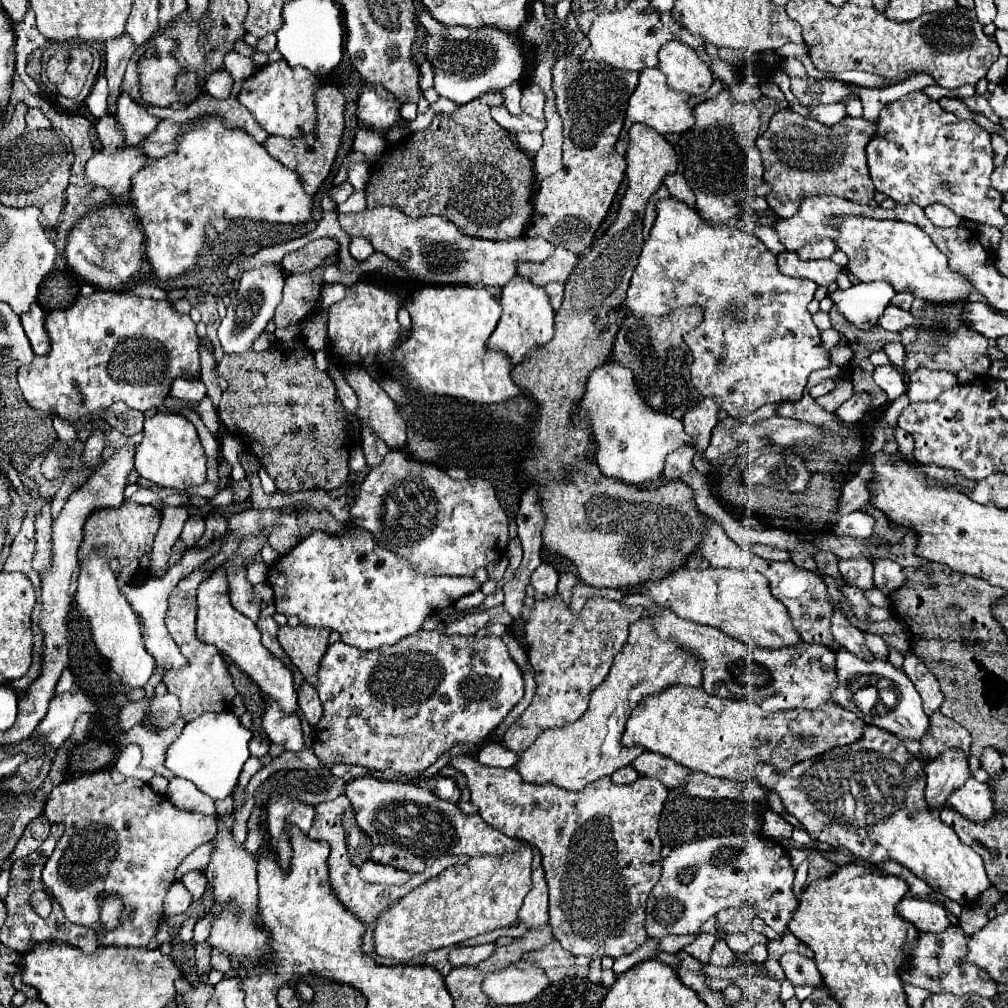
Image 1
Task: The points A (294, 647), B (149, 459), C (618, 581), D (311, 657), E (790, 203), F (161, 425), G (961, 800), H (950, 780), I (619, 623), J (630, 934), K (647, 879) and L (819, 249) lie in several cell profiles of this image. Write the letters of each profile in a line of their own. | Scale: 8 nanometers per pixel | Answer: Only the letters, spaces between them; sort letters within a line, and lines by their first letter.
A D
B F
C
E
G
H
I
J K
L

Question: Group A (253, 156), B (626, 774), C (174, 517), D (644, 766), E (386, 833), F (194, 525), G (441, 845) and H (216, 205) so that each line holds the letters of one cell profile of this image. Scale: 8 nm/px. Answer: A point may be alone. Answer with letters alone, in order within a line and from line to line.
A H
B
C
D
E G
F

